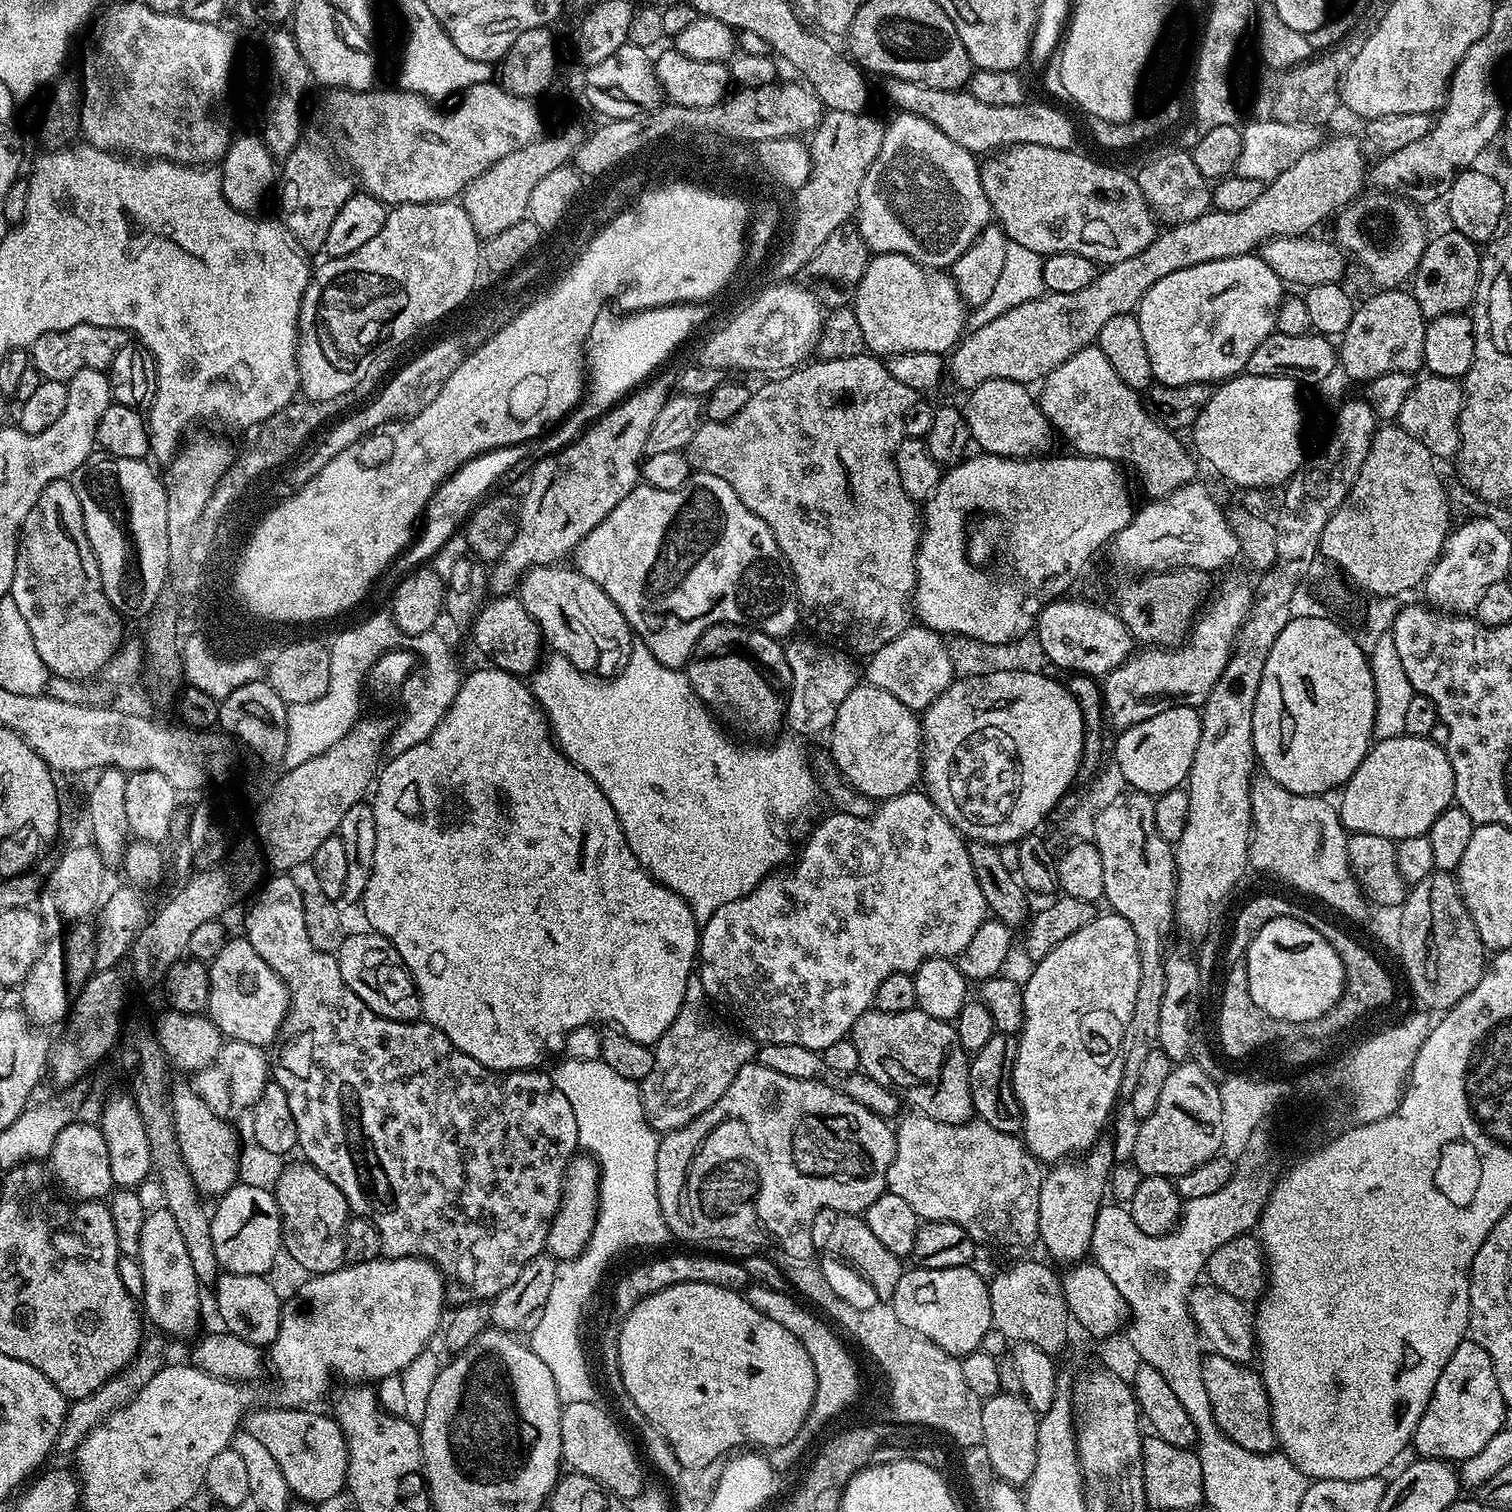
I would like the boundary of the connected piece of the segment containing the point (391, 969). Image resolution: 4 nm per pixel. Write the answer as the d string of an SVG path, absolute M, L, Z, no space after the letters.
M371 930L363 931L349 931L339 952L335 953L346 986L350 986L350 990L354 990L354 994L358 994L358 998L362 998L362 1002L366 1002L366 1006L382 1018L419 1021L422 1016L420 994L398 950L394 950L384 936Z

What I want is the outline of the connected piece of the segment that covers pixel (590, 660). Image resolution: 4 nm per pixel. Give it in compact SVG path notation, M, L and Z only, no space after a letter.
M549 566L532 568L525 572L518 585L518 595L522 606L534 618L540 628L541 637L552 643L553 653L565 656L578 670L587 672L607 671L609 664L616 660L616 656L623 657L632 651L634 633L628 627L622 610L604 593L590 578L586 578L575 567L560 568Z

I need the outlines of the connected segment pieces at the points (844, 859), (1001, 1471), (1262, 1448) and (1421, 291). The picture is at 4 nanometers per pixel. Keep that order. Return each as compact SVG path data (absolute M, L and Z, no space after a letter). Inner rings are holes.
M923 791L903 792L883 801L875 814L868 818L854 818L838 811L833 811L831 815L813 830L812 837L805 842L793 868L773 871L765 876L757 888L750 890L750 894L734 902L726 902L726 906L718 906L718 910L714 910L714 914L700 928L698 975L705 996L713 1005L721 1004L737 1020L735 1023L760 1044L790 1042L790 1046L806 1046L823 1053L826 1046L845 1039L860 1015L873 1007L872 999L882 978L890 978L890 974L899 972L915 973L922 962L935 956L959 956L962 950L966 950L970 938L974 938L978 926L982 926L982 922L990 916L986 898L982 898L982 886L978 886L978 878L974 878L974 866L970 866L965 837L957 832Z
M999 1392L983 1401L982 1452L990 1456L998 1477L1005 1484L1024 1486L1034 1470L1036 1452L1036 1428L1038 1414L1015 1392Z
M1210 1354L1203 1357L1201 1366L1203 1385L1213 1407L1213 1418L1225 1435L1232 1437L1238 1446L1251 1452L1271 1452L1277 1447L1276 1431L1272 1425L1272 1407L1268 1401L1268 1392L1255 1367L1228 1356ZM1253 1426L1252 1434L1242 1430L1236 1433L1235 1428Z
M1450 228L1447 231L1429 239L1410 282L1412 296L1428 320L1465 311L1464 308L1475 301L1480 278L1482 256L1480 250L1477 250L1477 243L1456 229Z

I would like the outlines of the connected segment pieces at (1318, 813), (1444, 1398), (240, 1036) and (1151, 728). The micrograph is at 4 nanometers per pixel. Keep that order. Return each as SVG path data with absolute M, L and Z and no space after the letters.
M1256 774L1250 786L1252 841L1248 862L1260 872L1285 880L1292 888L1317 896L1336 912L1357 922L1366 914L1367 902L1360 883L1348 866L1348 838L1337 805L1324 796L1294 794L1267 774Z
M1466 1338L1458 1350L1454 1350L1450 1362L1446 1362L1446 1370L1438 1374L1436 1388L1410 1444L1413 1449L1416 1447L1417 1457L1463 1462L1466 1458L1474 1458L1474 1454L1478 1454L1478 1450L1482 1450L1486 1442L1505 1427L1504 1415L1502 1390L1498 1390L1498 1378L1494 1374L1490 1354L1486 1354L1486 1350L1482 1350L1482 1346L1475 1344L1471 1338Z
M239 938L233 942L225 943L222 950L208 964L208 977L210 978L210 998L206 1015L218 1026L218 1030L228 1040L242 1040L244 1043L253 1043L254 1046L264 1048L268 1043L275 1045L280 1036L280 1025L284 1023L288 1013L288 987L258 958L254 946L248 944L247 939Z
M1183 706L1162 710L1162 714L1154 714L1154 718L1146 718L1146 722L1123 729L1117 736L1120 736L1116 740L1119 779L1129 789L1146 792L1155 798L1187 781L1188 771L1194 762L1194 750L1198 750L1200 712Z

